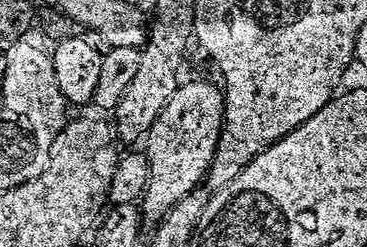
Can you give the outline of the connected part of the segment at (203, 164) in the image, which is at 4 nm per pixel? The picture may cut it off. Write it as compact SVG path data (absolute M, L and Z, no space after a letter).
M185 81L170 96L166 108L158 112L146 135L146 153L150 164L150 180L138 207L143 221L155 224L192 190L205 181L216 155L220 131L224 128L224 91L219 85Z

